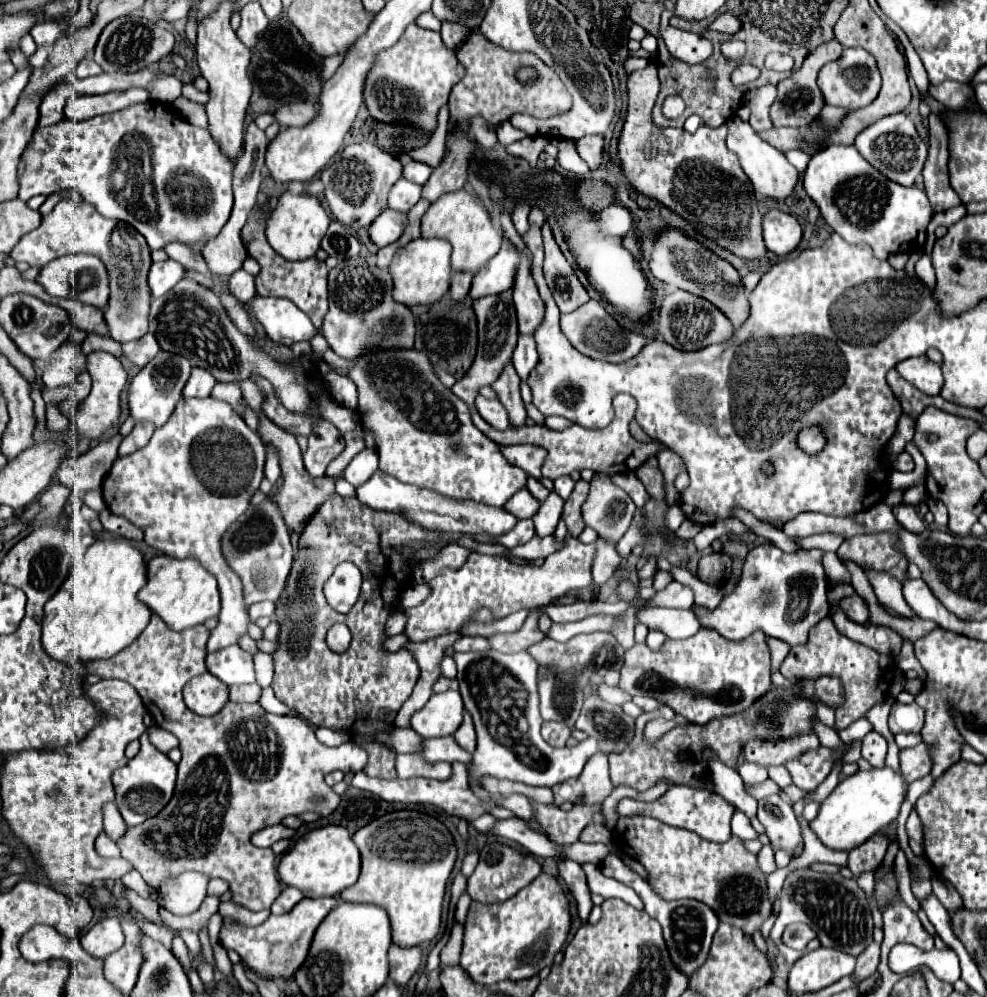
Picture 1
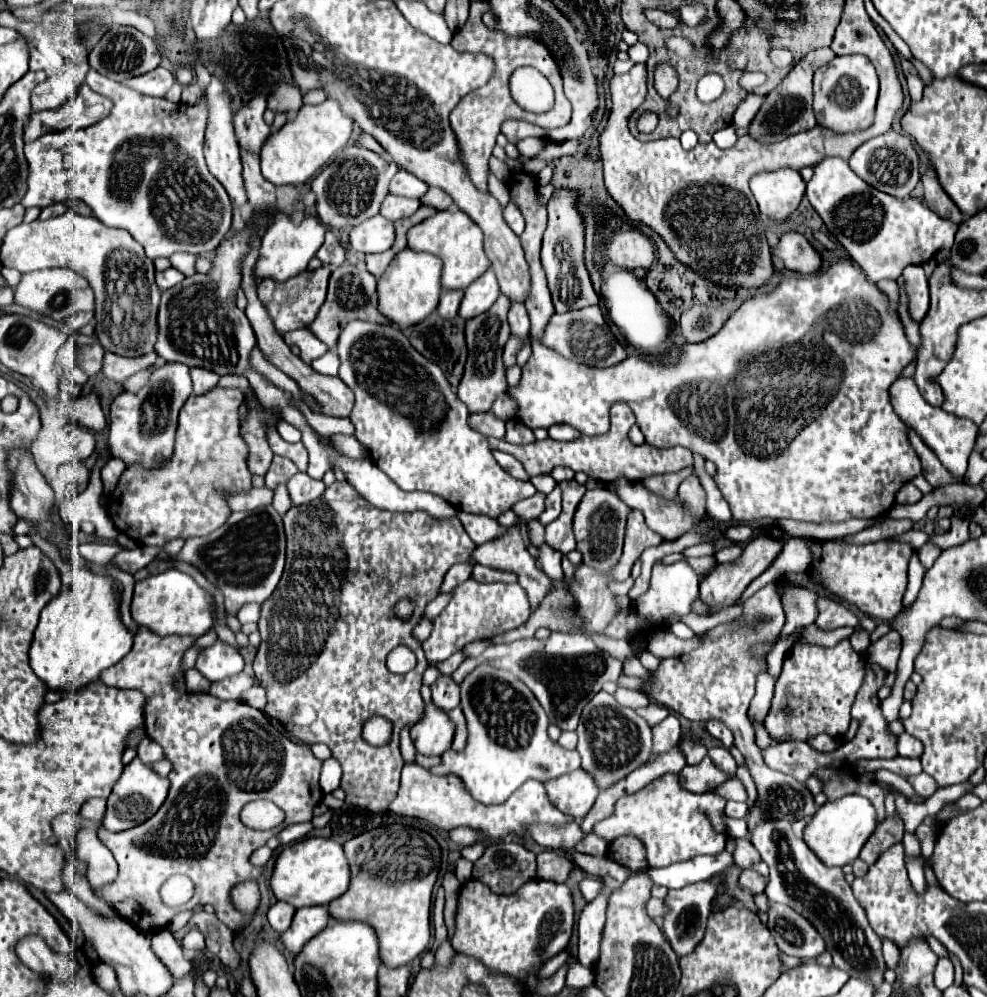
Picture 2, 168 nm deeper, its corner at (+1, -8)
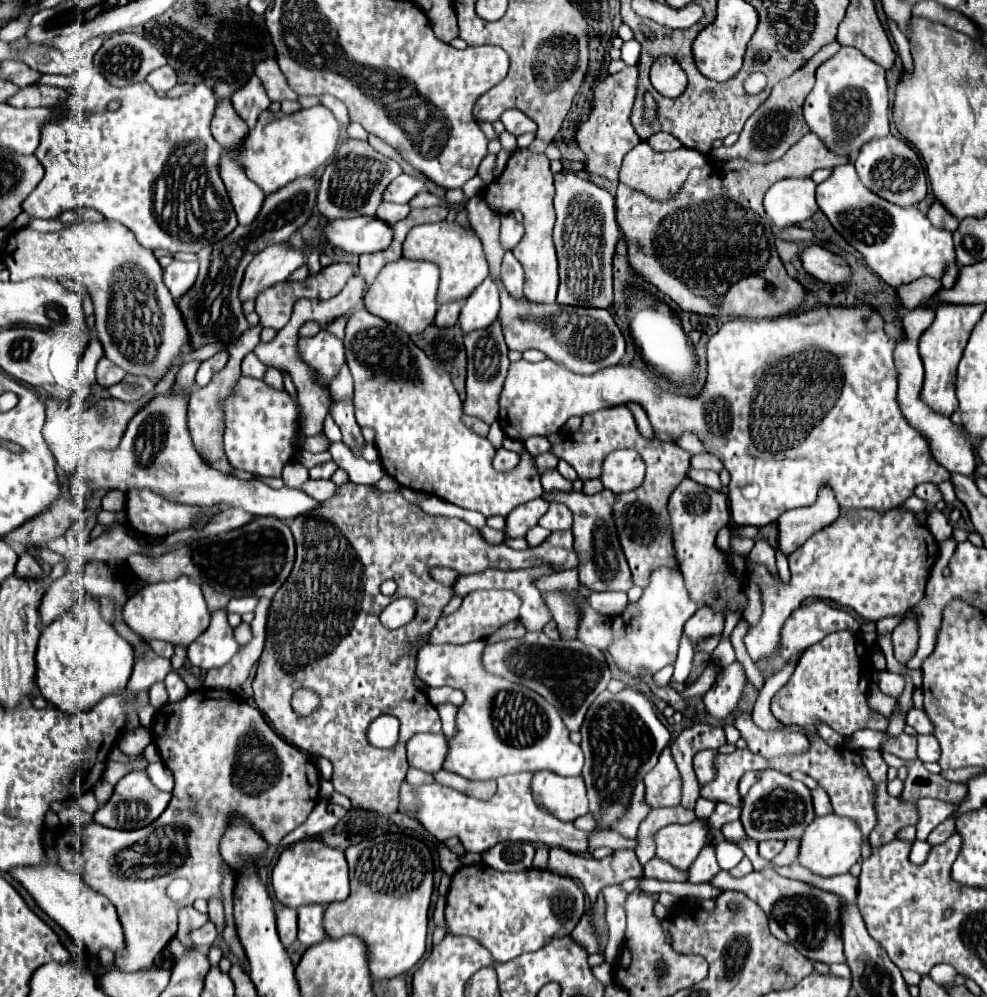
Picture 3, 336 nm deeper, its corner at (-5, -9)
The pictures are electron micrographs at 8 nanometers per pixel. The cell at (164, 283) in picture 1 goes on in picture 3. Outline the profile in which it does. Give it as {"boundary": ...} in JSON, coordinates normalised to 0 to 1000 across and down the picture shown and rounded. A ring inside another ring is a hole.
{"boundary":[[[176,261],[168,271],[166,271],[166,285],[180,303],[199,283],[201,277],[201,263],[180,263]]]}

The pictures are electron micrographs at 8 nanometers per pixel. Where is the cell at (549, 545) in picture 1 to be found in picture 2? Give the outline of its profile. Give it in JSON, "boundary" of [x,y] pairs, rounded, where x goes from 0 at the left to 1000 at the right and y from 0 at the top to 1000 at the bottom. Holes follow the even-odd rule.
{"boundary":[[[476,563],[464,565],[464,567],[460,567],[458,571],[454,571],[454,575],[452,575],[452,579],[450,579],[450,585],[448,585],[446,593],[448,593],[448,595],[454,595],[458,587],[462,587],[462,585],[474,581],[474,579],[478,577],[478,571],[480,571],[480,567],[478,567]]]}

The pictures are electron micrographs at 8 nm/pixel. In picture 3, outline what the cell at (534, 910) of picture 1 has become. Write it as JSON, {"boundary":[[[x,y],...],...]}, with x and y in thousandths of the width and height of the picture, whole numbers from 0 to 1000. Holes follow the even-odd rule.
{"boundary":[[[490,865],[468,869],[460,875],[450,927],[458,937],[482,941],[505,965],[547,953],[559,939],[573,939],[592,917],[592,895],[575,879],[557,873],[535,871],[529,875],[505,875]]]}

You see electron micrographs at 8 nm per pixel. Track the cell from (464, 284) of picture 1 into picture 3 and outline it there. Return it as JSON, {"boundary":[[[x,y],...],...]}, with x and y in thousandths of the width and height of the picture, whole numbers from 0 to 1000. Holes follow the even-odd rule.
{"boundary":[[[468,301],[466,303],[456,303],[456,305],[448,305],[442,313],[442,321],[440,325],[446,327],[446,329],[454,329],[454,327],[460,327],[464,323],[464,315],[466,315],[466,309],[468,309]]]}

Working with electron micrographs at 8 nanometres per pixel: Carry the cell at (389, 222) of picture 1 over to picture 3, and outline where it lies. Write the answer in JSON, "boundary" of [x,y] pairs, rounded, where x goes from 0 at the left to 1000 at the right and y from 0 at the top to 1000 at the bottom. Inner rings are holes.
{"boundary":[[[379,217],[344,219],[340,223],[332,223],[326,229],[326,237],[336,249],[344,249],[355,255],[371,255],[395,247],[397,229]]]}

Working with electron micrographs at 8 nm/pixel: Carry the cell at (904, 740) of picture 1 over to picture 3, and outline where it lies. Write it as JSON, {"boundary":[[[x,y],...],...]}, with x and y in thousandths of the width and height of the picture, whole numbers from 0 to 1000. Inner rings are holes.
{"boundary":[[[930,738],[930,760],[934,764],[950,764],[952,748],[946,738]]]}

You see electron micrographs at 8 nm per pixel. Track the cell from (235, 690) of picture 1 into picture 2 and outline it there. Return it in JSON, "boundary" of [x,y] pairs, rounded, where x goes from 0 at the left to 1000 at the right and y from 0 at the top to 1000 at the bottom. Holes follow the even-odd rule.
{"boundary":[[[243,675],[239,679],[233,679],[231,683],[221,683],[215,685],[213,697],[225,701],[225,703],[243,703],[243,697],[251,693],[257,687],[257,681],[249,675]]]}

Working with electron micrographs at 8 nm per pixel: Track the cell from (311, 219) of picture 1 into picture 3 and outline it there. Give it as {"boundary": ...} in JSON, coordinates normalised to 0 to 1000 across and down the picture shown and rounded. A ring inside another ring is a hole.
{"boundary":[[[288,243],[270,247],[255,259],[255,263],[247,271],[241,295],[243,303],[259,301],[259,297],[265,291],[282,283],[288,283],[306,265],[308,265],[308,249],[292,249]]]}

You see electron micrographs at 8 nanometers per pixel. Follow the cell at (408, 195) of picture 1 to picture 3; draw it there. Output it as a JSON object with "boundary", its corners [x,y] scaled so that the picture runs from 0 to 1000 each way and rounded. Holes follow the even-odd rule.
{"boundary":[[[387,203],[381,211],[381,217],[391,223],[391,225],[399,225],[407,219],[411,219],[411,215],[415,213],[413,205],[397,205],[397,203]]]}

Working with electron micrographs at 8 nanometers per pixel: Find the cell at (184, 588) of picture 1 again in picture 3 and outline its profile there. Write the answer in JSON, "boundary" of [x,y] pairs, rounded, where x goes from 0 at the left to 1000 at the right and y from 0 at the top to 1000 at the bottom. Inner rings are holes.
{"boundary":[[[182,578],[174,584],[148,586],[140,596],[136,596],[124,610],[124,620],[132,632],[136,632],[148,644],[166,642],[176,648],[190,648],[209,632],[213,624],[213,614],[209,610],[207,596],[199,584]]]}

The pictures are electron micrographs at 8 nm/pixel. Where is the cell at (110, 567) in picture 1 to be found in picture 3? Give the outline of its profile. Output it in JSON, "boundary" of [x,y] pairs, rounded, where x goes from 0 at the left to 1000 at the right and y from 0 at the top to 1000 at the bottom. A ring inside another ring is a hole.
{"boundary":[[[87,600],[81,614],[65,614],[43,632],[36,654],[36,688],[47,704],[61,714],[81,716],[93,712],[109,696],[122,696],[132,682],[134,668],[134,648],[101,620],[99,604]]]}

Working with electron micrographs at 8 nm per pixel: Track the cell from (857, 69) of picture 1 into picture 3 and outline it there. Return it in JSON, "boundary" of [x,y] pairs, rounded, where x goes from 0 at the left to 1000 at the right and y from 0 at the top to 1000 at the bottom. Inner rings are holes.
{"boundary":[[[851,48],[847,56],[827,70],[827,84],[815,102],[815,120],[821,132],[825,132],[841,152],[865,160],[877,142],[896,138],[902,132],[896,68],[877,58],[869,48]]]}

